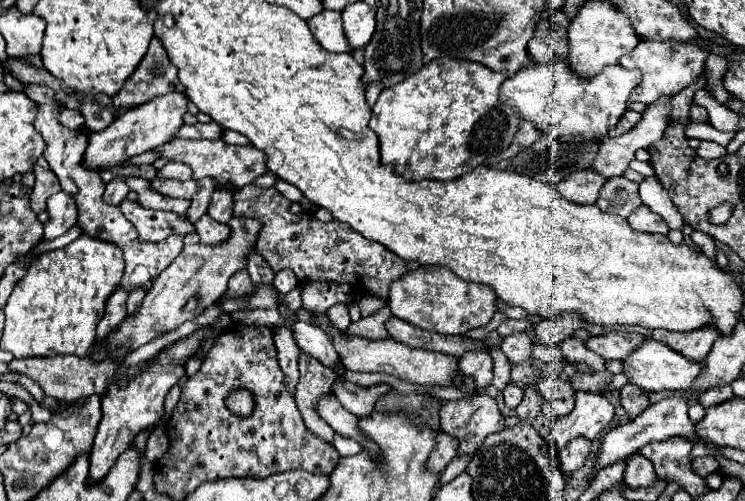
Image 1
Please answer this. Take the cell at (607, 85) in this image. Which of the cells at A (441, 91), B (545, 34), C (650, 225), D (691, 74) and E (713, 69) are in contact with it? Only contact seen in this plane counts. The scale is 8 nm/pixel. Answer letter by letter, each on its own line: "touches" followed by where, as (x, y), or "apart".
A: touches (506, 104)
B: touches (549, 61)
C: apart
D: touches (632, 69)
E: apart

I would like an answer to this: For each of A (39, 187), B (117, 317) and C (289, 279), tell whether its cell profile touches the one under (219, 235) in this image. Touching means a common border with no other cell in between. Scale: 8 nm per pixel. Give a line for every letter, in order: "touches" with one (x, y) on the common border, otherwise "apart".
A: apart
B: apart
C: apart

